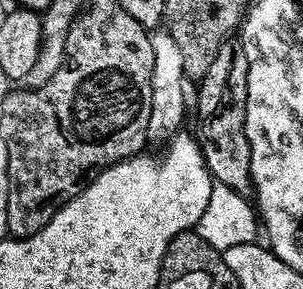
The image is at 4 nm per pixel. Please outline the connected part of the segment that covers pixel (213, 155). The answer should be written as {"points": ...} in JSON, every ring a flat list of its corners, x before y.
{"points":[[237,40,225,41,212,59,212,67,202,76,198,89,198,133,206,166,219,184,232,187,244,198,254,191,250,178,252,151,246,134,248,103,248,59]]}

